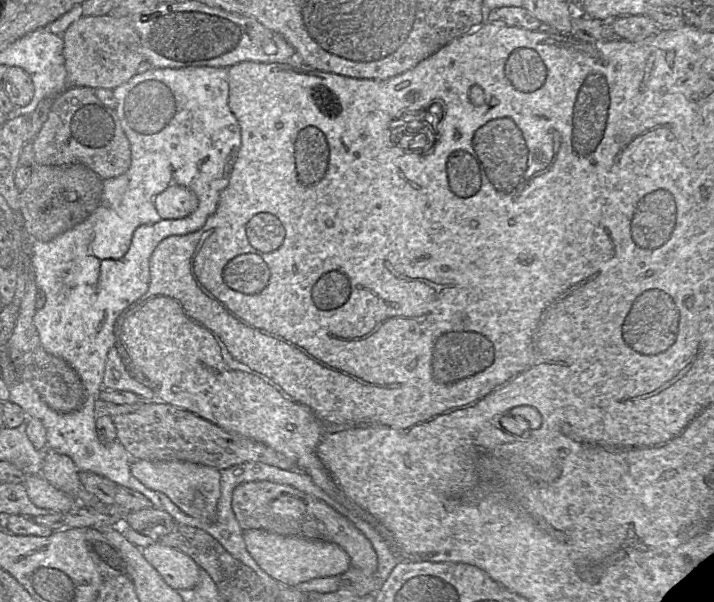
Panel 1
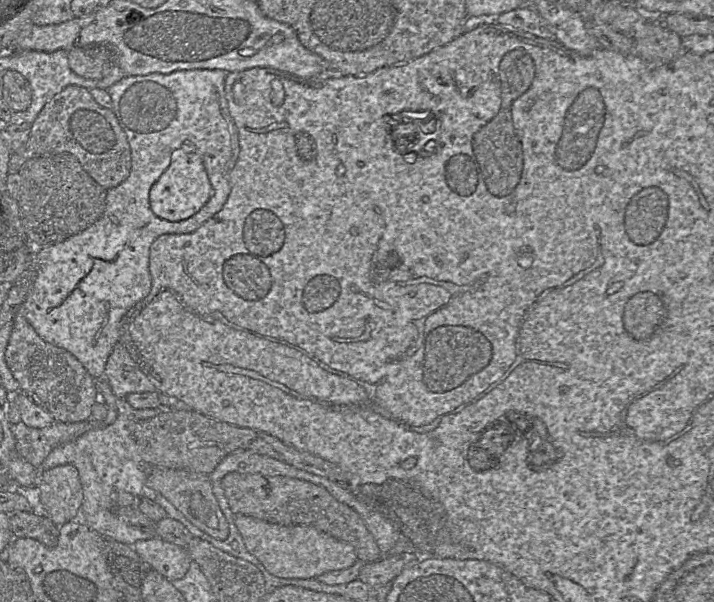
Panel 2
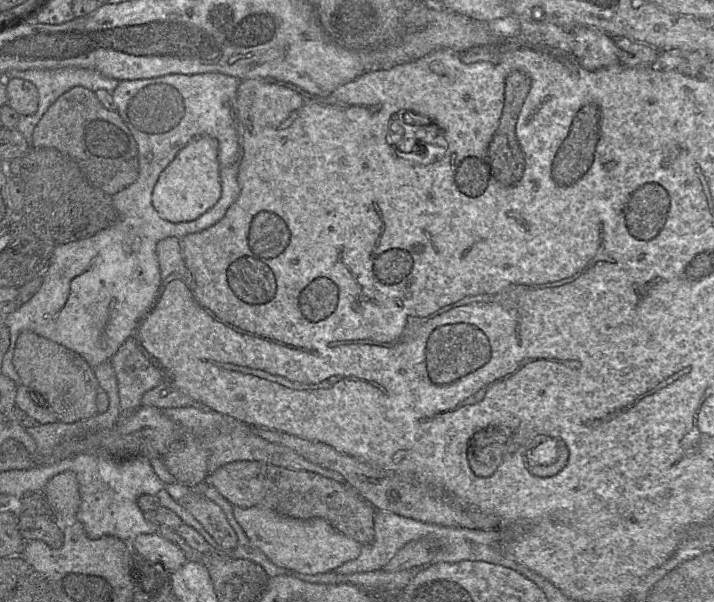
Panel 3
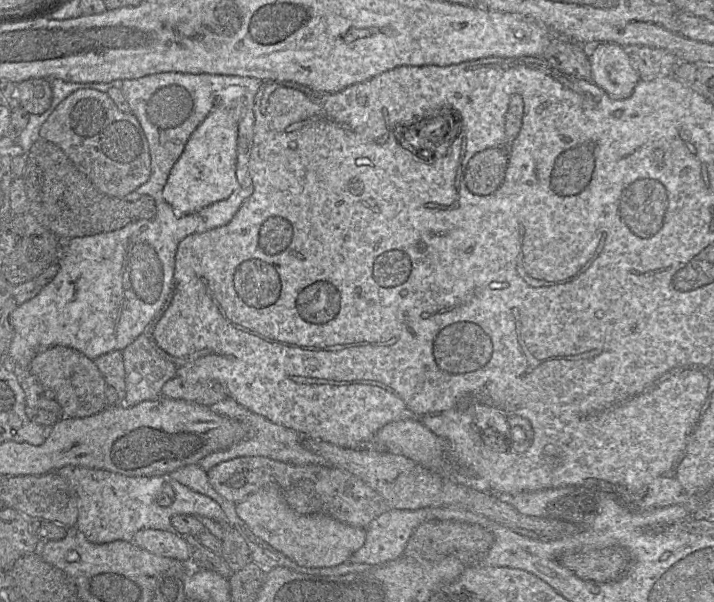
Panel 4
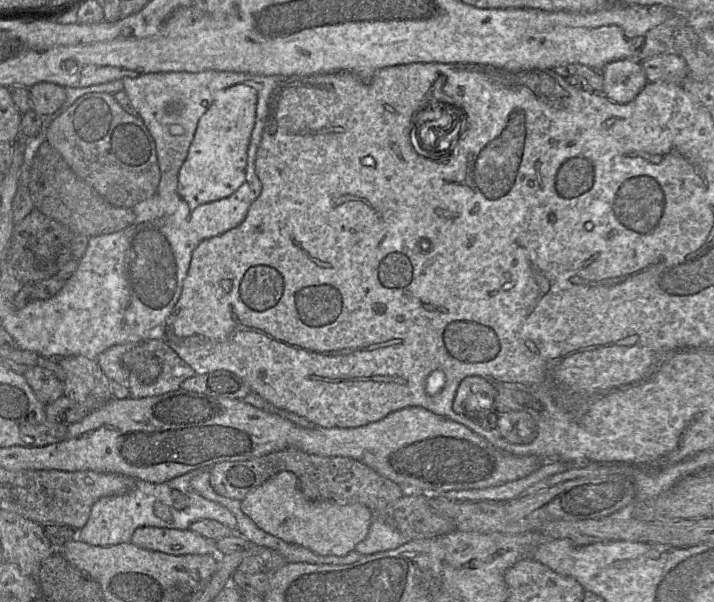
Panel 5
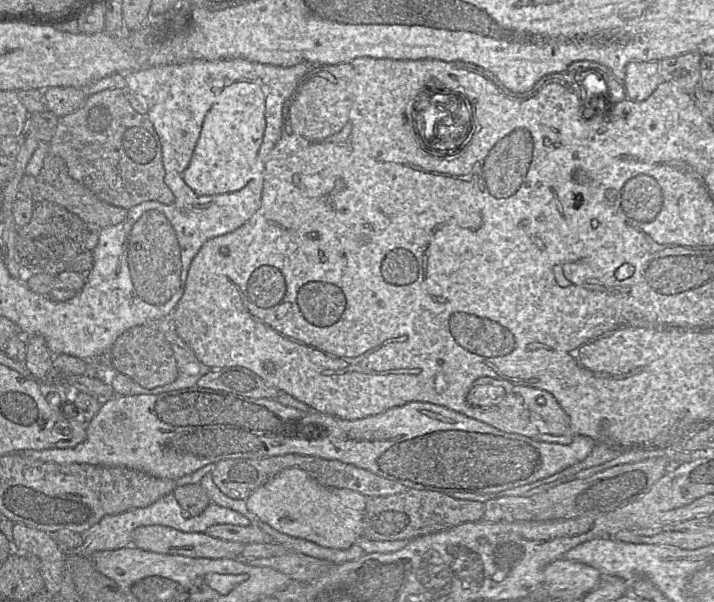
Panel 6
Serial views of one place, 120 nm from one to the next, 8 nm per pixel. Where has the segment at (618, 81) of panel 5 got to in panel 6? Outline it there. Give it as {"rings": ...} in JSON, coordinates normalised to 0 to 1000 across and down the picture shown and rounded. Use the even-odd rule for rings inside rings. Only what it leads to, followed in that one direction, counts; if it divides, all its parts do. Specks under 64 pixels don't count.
{"rings":[[[882,103],[875,113],[873,135],[877,164],[887,169],[902,168],[926,136],[920,103]]]}

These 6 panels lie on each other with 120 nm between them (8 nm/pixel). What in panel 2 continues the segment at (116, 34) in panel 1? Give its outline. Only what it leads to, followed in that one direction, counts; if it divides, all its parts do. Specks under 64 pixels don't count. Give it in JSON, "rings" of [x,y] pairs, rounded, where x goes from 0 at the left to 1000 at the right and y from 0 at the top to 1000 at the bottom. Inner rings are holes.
{"rings":[[[123,75],[94,85],[98,115],[122,131],[143,131],[160,108],[160,85],[153,76]]]}

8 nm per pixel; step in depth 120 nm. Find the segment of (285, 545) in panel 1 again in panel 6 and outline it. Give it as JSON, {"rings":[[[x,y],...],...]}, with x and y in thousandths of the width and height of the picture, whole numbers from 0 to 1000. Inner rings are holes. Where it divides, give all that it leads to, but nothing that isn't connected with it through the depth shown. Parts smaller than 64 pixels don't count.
{"rings":[[[415,776],[396,779],[345,829],[347,847],[387,880],[469,912],[486,912],[507,890],[513,834],[506,819],[454,809]]]}

